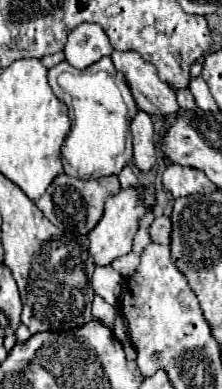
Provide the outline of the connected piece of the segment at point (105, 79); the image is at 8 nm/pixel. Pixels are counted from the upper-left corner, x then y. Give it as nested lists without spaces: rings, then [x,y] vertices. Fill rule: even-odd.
[[[102,57],[98,63],[90,67],[90,71],[70,71],[72,67],[62,61],[54,65],[48,71],[48,81],[56,95],[62,99],[62,89],[68,93],[66,105],[70,109],[70,133],[62,145],[62,159],[64,159],[64,171],[80,177],[80,179],[90,179],[90,177],[106,177],[106,175],[118,175],[124,165],[132,159],[130,149],[126,149],[126,133],[128,133],[128,117],[126,117],[126,105],[122,101],[122,95],[116,87],[116,83],[124,83],[112,61],[108,57]],[[98,71],[98,73],[92,73]],[[112,77],[114,81],[112,81]]]

